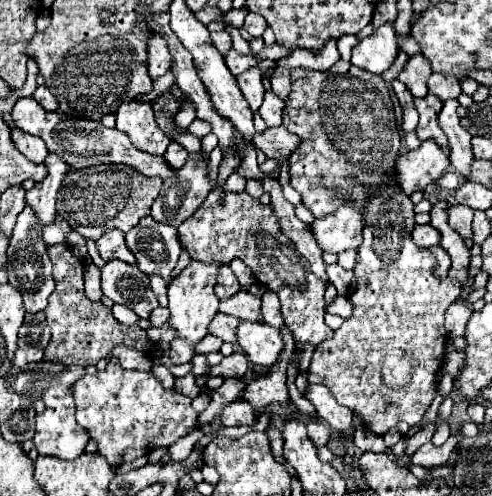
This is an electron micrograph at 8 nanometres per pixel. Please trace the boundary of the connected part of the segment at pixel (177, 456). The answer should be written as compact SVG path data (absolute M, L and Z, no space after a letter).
M192 431L192 433L188 433L186 437L182 437L182 441L176 441L176 443L168 449L168 451L170 451L170 459L172 459L172 461L182 461L182 459L186 459L202 437L204 437L204 431Z

